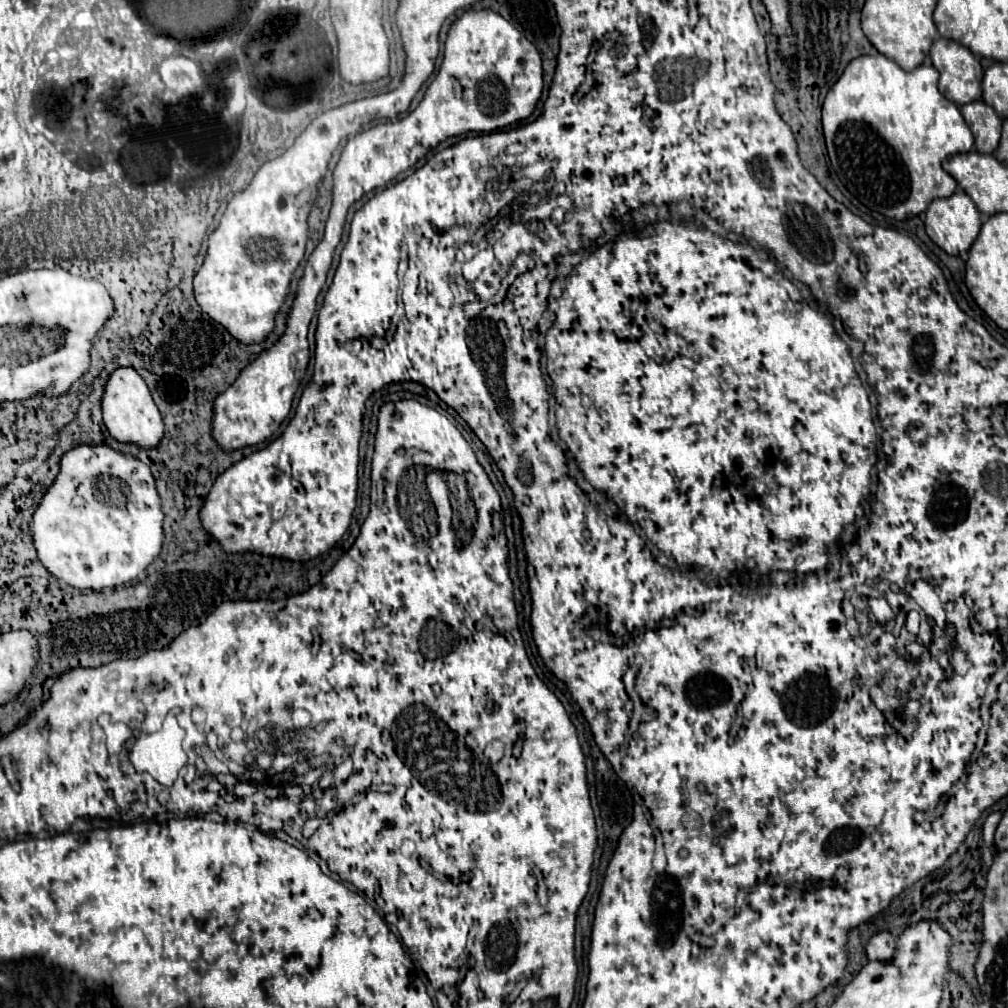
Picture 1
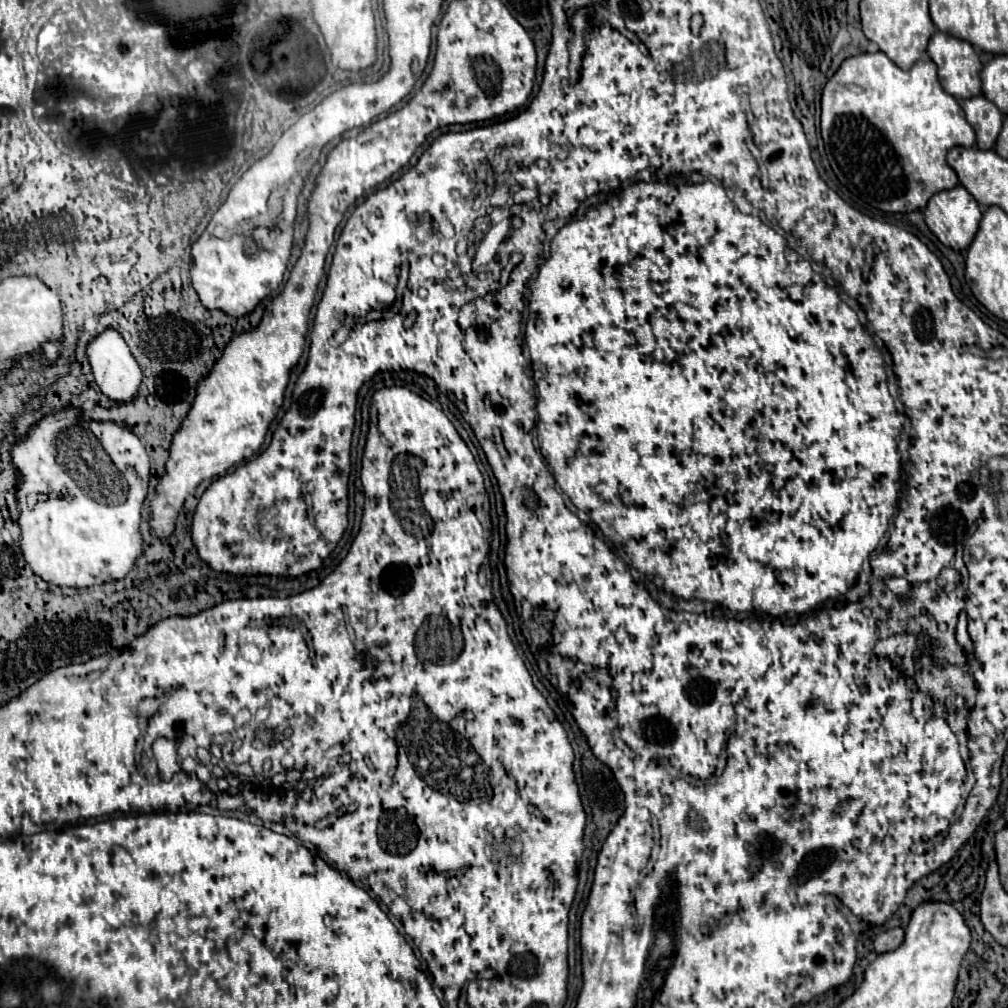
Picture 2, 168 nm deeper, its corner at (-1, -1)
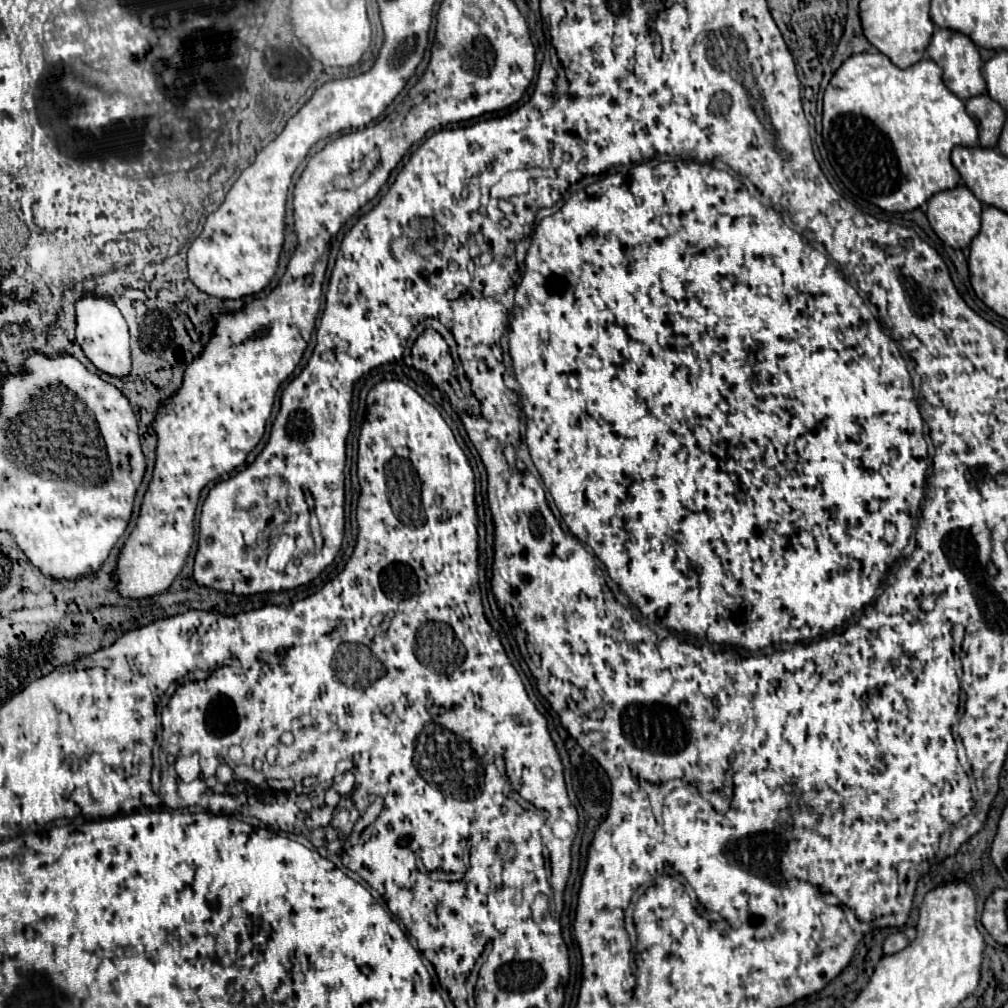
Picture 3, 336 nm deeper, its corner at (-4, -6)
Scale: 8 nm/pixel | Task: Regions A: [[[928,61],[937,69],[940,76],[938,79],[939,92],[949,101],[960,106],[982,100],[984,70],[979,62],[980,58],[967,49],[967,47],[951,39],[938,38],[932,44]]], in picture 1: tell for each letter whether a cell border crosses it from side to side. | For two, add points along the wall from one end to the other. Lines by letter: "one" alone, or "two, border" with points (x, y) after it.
A: one

